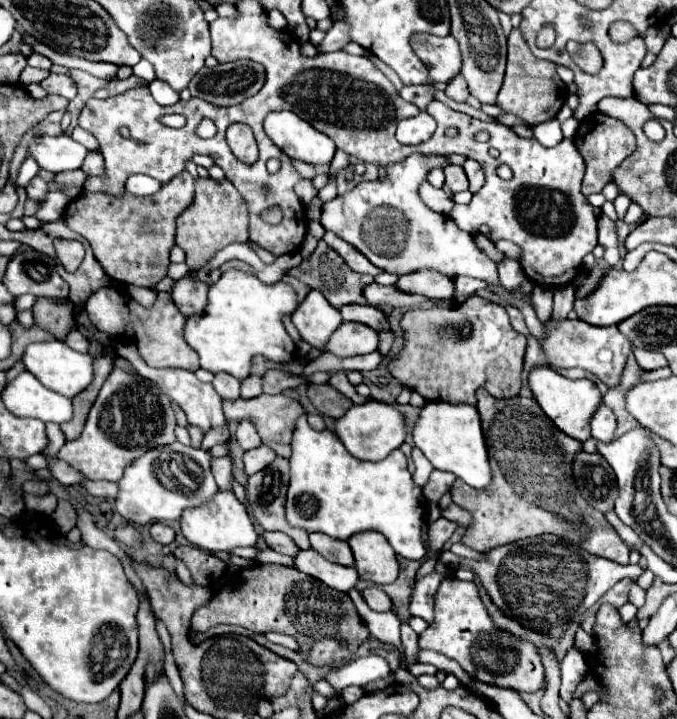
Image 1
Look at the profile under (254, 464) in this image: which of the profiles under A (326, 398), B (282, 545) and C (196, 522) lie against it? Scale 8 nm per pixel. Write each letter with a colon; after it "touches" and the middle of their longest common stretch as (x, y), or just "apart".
A: apart
B: apart
C: apart

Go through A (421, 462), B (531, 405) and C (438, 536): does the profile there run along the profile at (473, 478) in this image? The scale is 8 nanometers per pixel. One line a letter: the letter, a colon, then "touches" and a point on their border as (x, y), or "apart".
A: touches (425, 456)
B: touches (487, 456)
C: apart

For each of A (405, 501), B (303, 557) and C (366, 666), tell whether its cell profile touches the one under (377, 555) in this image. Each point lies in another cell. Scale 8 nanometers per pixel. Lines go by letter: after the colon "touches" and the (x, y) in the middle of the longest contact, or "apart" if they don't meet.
A: touches (379, 533)
B: touches (357, 571)
C: apart

